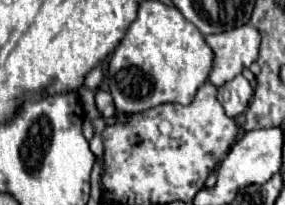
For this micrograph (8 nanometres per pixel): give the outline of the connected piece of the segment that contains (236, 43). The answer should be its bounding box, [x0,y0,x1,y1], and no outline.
[205,25,261,87]

